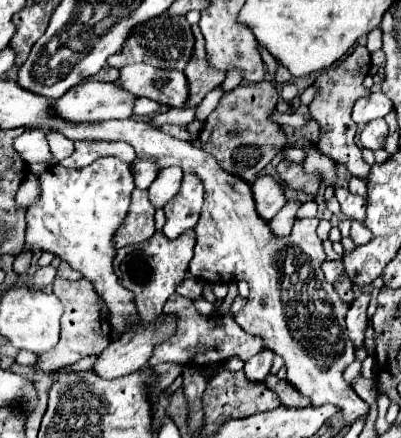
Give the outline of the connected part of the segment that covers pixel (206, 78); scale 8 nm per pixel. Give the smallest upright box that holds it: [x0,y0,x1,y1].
[184,25,226,105]

